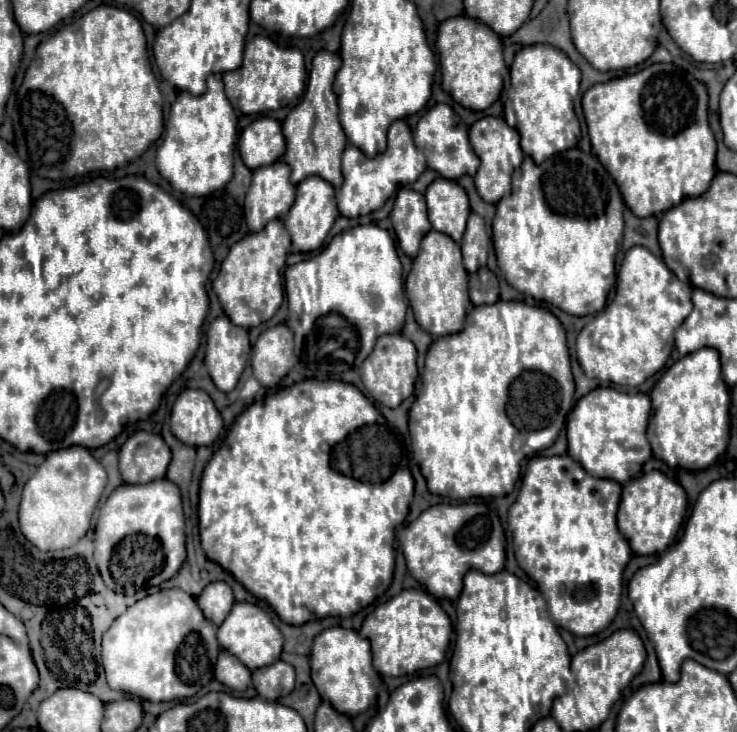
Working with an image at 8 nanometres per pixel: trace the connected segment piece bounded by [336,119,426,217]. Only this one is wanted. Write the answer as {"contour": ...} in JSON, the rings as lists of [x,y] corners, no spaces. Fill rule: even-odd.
{"contour":[[[400,119],[400,121],[392,123],[390,129],[388,129],[388,149],[386,149],[386,153],[380,153],[376,157],[366,157],[354,145],[348,145],[344,149],[344,153],[342,153],[344,183],[336,193],[338,211],[344,217],[368,215],[368,213],[380,209],[400,185],[414,183],[424,169],[426,169],[426,159],[424,159],[422,151],[418,151],[414,147],[412,133],[410,133],[408,125]]]}

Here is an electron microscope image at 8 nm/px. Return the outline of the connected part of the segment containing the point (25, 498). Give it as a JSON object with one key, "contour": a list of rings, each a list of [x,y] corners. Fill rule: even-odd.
{"contour":[[[68,447],[48,453],[46,461],[26,481],[20,501],[20,529],[24,537],[40,551],[66,549],[78,543],[90,527],[92,513],[106,487],[106,469],[90,455],[86,447]]]}

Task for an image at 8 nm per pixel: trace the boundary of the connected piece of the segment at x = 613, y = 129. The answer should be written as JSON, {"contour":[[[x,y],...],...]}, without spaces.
{"contour":[[[654,63],[638,73],[610,79],[590,87],[582,95],[584,119],[592,141],[592,153],[610,171],[622,197],[636,217],[660,215],[686,197],[702,195],[716,175],[716,141],[708,125],[708,89],[674,63]]]}

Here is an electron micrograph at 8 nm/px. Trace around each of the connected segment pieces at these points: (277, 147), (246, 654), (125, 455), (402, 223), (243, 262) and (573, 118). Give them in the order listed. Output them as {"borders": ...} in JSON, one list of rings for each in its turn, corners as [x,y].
{"borders":[[[[270,117],[252,121],[240,135],[238,151],[244,165],[250,169],[258,169],[278,161],[286,151],[280,121]]],[[[234,603],[234,611],[230,611],[230,615],[226,617],[226,623],[218,627],[218,643],[222,649],[238,657],[250,671],[254,671],[258,667],[270,665],[280,659],[284,637],[262,607],[252,603]]],[[[136,431],[120,447],[120,473],[124,483],[162,479],[170,463],[170,447],[156,433]]],[[[400,189],[390,219],[402,251],[414,259],[422,237],[432,229],[426,215],[424,195],[412,189]]],[[[270,221],[262,231],[250,233],[230,247],[228,257],[222,261],[220,273],[212,283],[214,293],[218,295],[224,313],[238,327],[250,329],[268,321],[284,299],[282,285],[282,267],[290,251],[290,235],[282,221]]],[[[530,45],[516,53],[510,67],[511,87],[505,99],[507,124],[520,133],[520,147],[536,163],[576,147],[580,141],[580,121],[574,110],[574,101],[579,95],[580,71],[562,51],[550,45]]]]}

